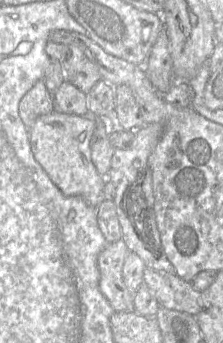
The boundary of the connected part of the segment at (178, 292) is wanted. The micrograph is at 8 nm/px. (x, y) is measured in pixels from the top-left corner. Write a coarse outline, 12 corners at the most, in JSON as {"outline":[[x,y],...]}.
{"outline":[[144,270],[159,306],[196,316],[201,292],[176,273]]}

